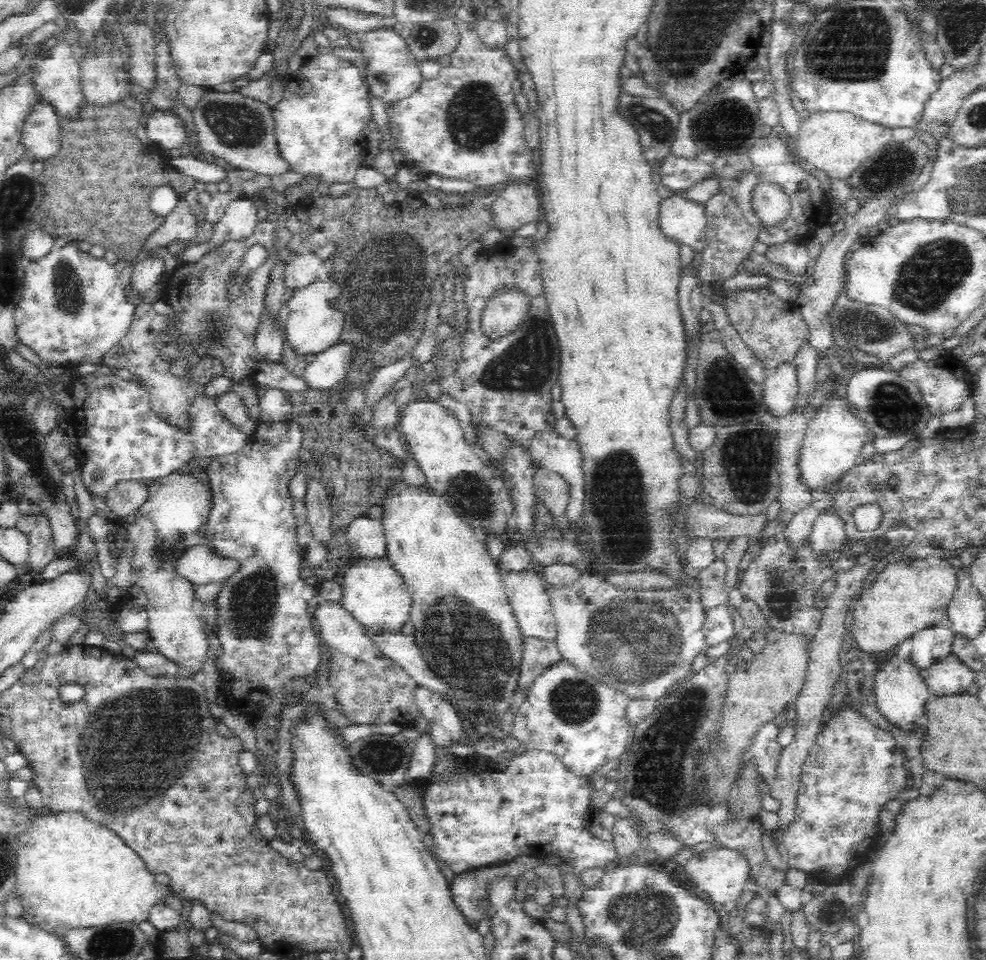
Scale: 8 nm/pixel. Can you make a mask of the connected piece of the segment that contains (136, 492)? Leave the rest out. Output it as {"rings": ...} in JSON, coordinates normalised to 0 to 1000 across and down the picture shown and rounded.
{"rings":[[[128,500],[118,504],[108,515],[106,523],[114,531],[113,538],[123,539],[136,535],[149,522],[150,508],[147,501]]]}

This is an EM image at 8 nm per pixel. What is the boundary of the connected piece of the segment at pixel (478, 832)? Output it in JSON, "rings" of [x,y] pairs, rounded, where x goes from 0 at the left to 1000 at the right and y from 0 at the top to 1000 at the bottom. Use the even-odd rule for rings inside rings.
{"rings":[[[423,714],[421,730],[426,736],[427,746],[438,751],[437,769],[441,770],[444,791],[440,806],[443,813],[434,821],[429,831],[429,842],[435,857],[435,868],[438,870],[437,890],[451,902],[469,910],[477,905],[491,905],[495,902],[508,901],[527,891],[542,891],[553,894],[558,888],[565,888],[570,896],[577,896],[582,902],[581,909],[586,913],[593,904],[615,904],[624,896],[626,888],[621,876],[610,875],[602,871],[595,860],[593,851],[597,848],[598,823],[596,813],[592,808],[581,806],[572,799],[568,792],[557,784],[535,782],[528,788],[521,788],[515,794],[514,803],[506,805],[503,802],[491,807],[469,807],[467,792],[455,785],[447,785],[447,780],[453,780],[463,774],[471,764],[468,748],[460,736],[456,735],[445,723],[439,722],[434,716]]]}

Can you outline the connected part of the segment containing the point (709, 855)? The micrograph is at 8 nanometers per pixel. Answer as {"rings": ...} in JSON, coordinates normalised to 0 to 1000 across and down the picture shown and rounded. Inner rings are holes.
{"rings":[[[732,881],[703,888],[692,904],[700,918],[706,921],[707,927],[714,930],[714,935],[730,942],[751,938],[752,932],[758,928],[758,924],[761,924],[763,919],[759,894],[751,886]]]}

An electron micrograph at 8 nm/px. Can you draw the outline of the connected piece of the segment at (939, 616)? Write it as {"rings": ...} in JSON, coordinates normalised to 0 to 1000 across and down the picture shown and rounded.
{"rings":[[[926,581],[901,588],[864,630],[864,665],[868,667],[870,677],[876,681],[892,683],[907,677],[917,667],[923,667],[929,658],[953,652],[960,645],[960,633],[970,609],[969,593],[959,583],[947,590],[929,585]]]}

